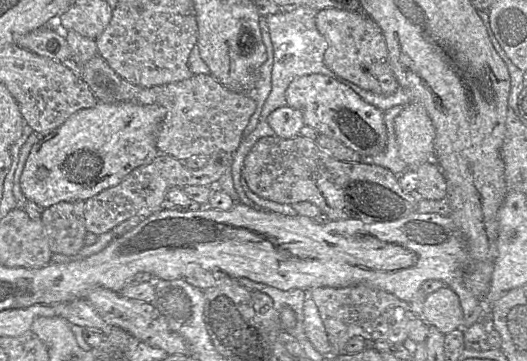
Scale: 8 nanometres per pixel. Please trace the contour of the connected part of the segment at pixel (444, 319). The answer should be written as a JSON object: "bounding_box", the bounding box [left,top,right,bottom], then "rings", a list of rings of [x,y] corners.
{"bounding_box":[412,287,462,334],"rings":[[[439,287],[420,295],[412,302],[412,316],[420,317],[428,326],[446,334],[461,327],[462,310],[458,296],[448,287]]]}

